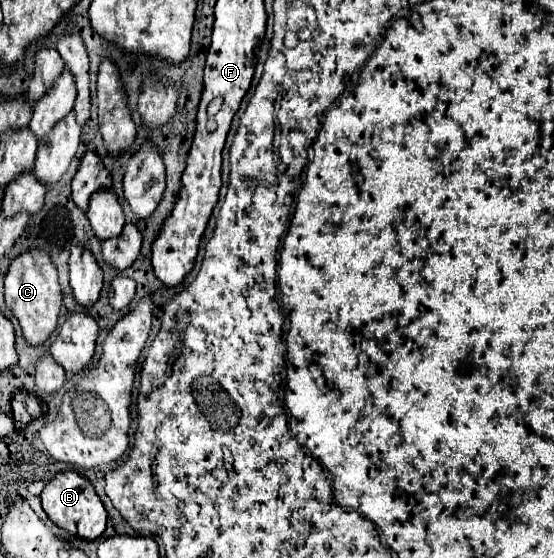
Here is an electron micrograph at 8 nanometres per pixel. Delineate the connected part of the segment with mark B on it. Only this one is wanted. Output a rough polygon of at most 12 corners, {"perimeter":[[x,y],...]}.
{"perimeter":[[61,472],[43,490],[49,520],[87,542],[107,512],[91,482]]}

